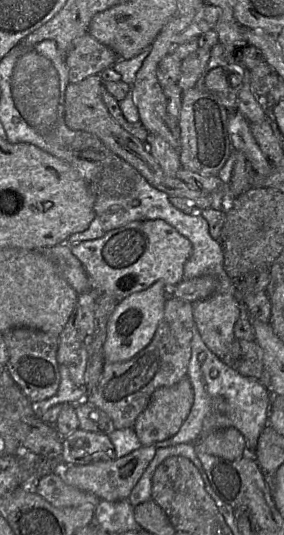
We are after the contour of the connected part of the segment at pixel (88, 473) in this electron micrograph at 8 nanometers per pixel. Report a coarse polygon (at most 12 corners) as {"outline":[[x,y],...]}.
{"outline":[[153,445],[121,458],[60,465],[66,484],[110,502],[129,498]]}

